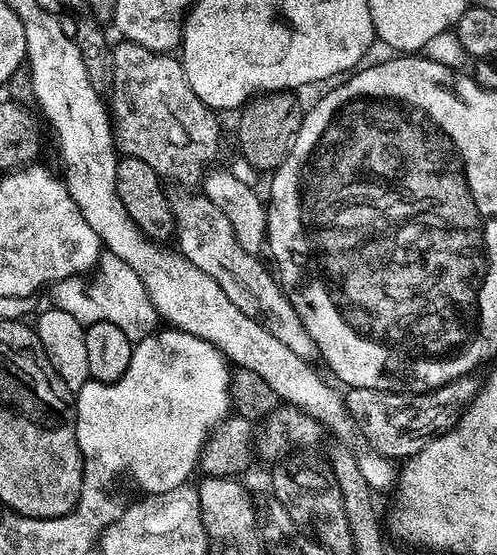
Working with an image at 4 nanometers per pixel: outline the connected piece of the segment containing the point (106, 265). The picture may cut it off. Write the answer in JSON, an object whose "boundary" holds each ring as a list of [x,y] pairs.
{"boundary":[[[102,250],[98,259],[93,280],[89,284],[81,283],[80,278],[66,279],[54,283],[48,288],[52,306],[63,309],[63,313],[71,313],[83,325],[107,321],[111,325],[119,325],[123,333],[131,341],[145,339],[154,334],[159,327],[159,316],[151,305],[151,297],[147,297],[147,289],[143,289],[143,281],[139,281],[135,269],[127,265],[127,261],[119,261],[115,253]]]}

